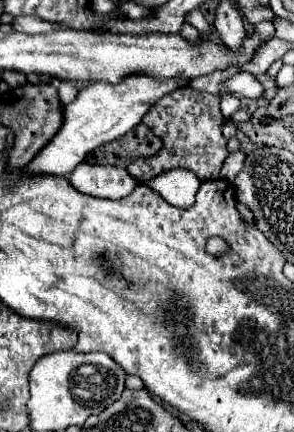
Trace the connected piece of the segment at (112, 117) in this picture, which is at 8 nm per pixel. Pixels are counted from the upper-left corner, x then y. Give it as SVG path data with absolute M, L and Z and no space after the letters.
M143 75L127 77L119 85L107 85L107 83L91 83L85 85L77 99L69 103L63 109L63 125L57 131L57 135L43 147L35 159L27 165L23 173L27 175L59 175L69 177L73 169L97 147L125 135L127 131L135 129L135 125L141 123L141 117L147 113L147 109L161 99L163 95L185 87L187 81L183 79L171 79L171 81L159 81Z

